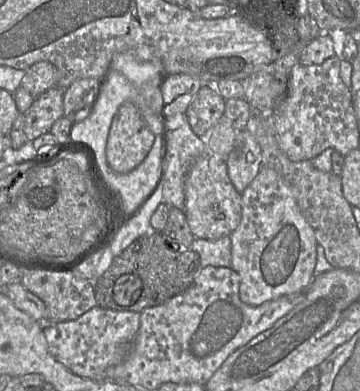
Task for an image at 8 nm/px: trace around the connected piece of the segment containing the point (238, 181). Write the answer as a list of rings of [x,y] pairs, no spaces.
[[[247,129],[236,131],[233,147],[226,156],[226,164],[230,181],[242,195],[263,166],[261,147]]]

